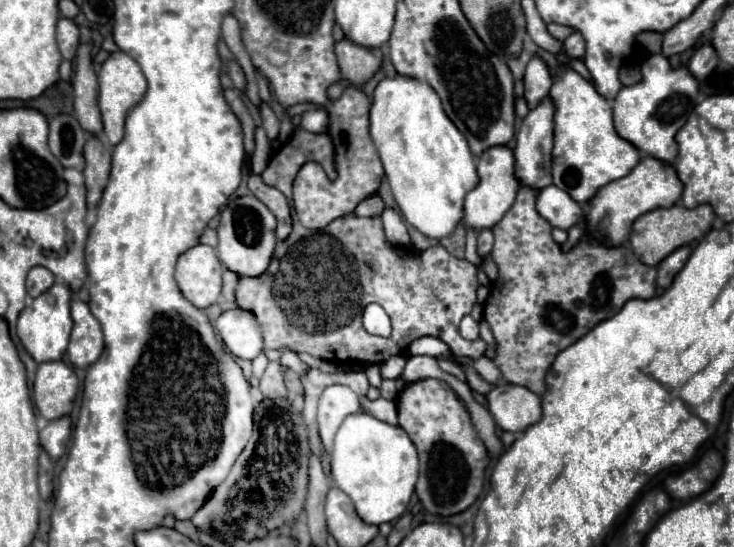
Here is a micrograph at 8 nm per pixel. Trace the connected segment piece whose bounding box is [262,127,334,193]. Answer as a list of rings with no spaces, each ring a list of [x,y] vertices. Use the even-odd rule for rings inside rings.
[[[298,127],[292,139],[270,159],[266,171],[262,173],[262,181],[282,193],[292,193],[292,179],[304,163],[318,157],[318,149],[334,149],[330,137],[326,133],[314,135]]]

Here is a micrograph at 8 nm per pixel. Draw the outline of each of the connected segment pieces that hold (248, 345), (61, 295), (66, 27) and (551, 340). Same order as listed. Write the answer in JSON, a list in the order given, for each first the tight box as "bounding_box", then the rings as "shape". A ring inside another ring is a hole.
[{"bounding_box":[216,311,262,359],"shape":[[[224,311],[216,321],[216,331],[224,345],[240,359],[254,359],[262,353],[262,329],[250,311]]]},{"bounding_box":[16,283,72,363],"shape":[[[56,283],[46,293],[36,297],[34,303],[20,313],[16,333],[18,333],[20,343],[24,345],[24,349],[32,355],[32,359],[36,363],[46,363],[50,359],[62,359],[64,357],[64,351],[68,347],[68,337],[72,331],[70,299],[72,299],[70,289]]]},{"bounding_box":[56,17,80,61],"shape":[[[60,17],[58,25],[56,25],[56,39],[58,39],[58,47],[60,47],[62,57],[72,61],[76,57],[78,47],[80,47],[80,29],[78,29],[78,25],[68,17]]]},{"bounding_box":[484,187,658,395],"shape":[[[522,187],[514,205],[492,229],[492,261],[498,265],[498,281],[492,283],[492,295],[484,303],[484,319],[496,339],[494,363],[502,371],[502,381],[544,395],[546,371],[552,367],[558,351],[576,343],[604,319],[614,317],[626,301],[652,299],[658,271],[638,261],[634,253],[628,253],[632,251],[630,245],[608,249],[596,241],[580,239],[576,247],[564,253],[554,243],[548,221],[534,209],[536,193]],[[560,303],[566,303],[562,315]],[[522,321],[528,321],[532,327],[532,333],[526,337],[514,335],[514,329]]]}]

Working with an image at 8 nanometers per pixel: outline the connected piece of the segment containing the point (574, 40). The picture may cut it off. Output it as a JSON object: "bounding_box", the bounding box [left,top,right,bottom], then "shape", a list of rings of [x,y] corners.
{"bounding_box":[562,33,586,59],"shape":[[[572,33],[570,37],[566,37],[562,41],[562,53],[570,59],[580,59],[584,55],[586,47],[584,47],[584,39],[580,33]]]}

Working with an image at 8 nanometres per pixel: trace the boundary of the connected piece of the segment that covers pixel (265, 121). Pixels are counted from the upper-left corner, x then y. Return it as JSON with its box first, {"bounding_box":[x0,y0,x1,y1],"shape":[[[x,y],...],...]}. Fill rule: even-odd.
{"bounding_box":[260,103,280,139],"shape":[[[262,103],[260,117],[262,117],[262,127],[266,129],[268,139],[276,139],[278,137],[278,131],[280,131],[280,119],[274,115],[274,111],[270,109],[268,103]]]}

